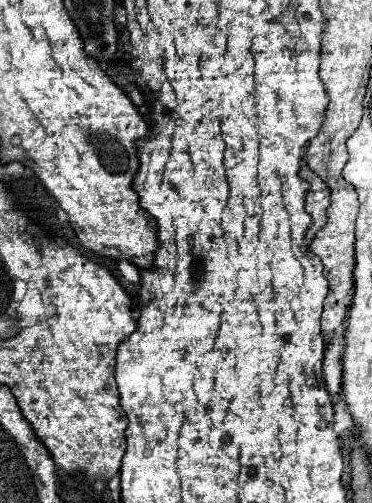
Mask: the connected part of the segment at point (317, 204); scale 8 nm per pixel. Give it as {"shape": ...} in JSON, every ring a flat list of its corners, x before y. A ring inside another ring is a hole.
{"shape":[[315,176,313,180,311,180,311,188,309,188,309,192,307,192,307,212,313,216,313,224,311,224,311,228,307,230,307,234,305,234,305,240,307,242,311,242,313,240,313,236,317,234,317,230,319,228,323,228,323,224,327,222,327,208,329,208,329,204,331,204,331,196,329,196,331,192,329,192,329,188,327,188,327,184,319,178,319,176]]}

